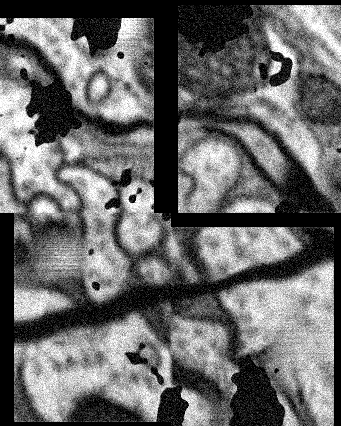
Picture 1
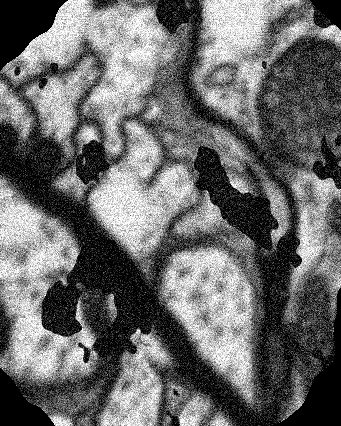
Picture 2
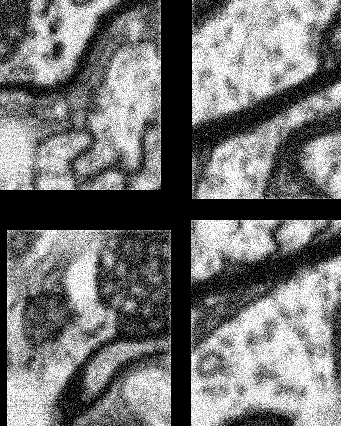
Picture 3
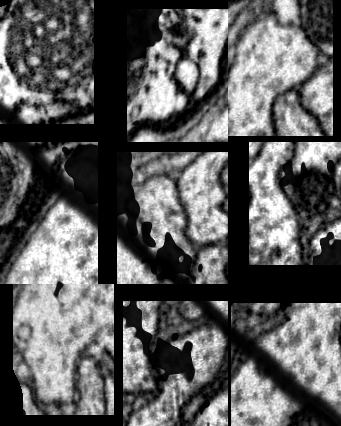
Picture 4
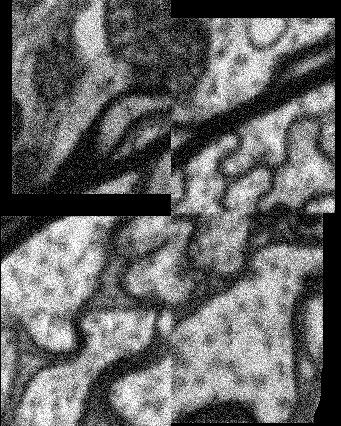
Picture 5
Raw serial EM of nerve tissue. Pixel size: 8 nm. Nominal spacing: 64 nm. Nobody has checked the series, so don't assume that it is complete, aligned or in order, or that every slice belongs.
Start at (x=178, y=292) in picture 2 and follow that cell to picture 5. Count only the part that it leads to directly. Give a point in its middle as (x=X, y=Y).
(x=35, y=263)

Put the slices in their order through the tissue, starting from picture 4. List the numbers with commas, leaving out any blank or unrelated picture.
4, 1, 2, 3, 5

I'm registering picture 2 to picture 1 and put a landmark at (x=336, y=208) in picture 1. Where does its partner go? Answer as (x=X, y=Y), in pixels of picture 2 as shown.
(x=286, y=312)

